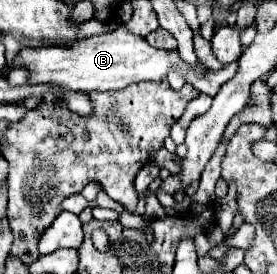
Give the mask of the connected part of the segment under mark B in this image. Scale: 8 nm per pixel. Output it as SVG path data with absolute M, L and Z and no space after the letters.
M119 26L109 34L77 40L71 48L63 48L63 46L23 48L17 56L17 62L29 70L29 80L35 84L51 82L51 84L61 84L71 90L83 90L83 92L121 90L133 82L143 82L143 80L161 82L167 78L169 68L175 66L181 70L187 84L193 84L193 88L209 94L212 98L237 72L237 62L233 62L233 64L225 64L221 70L203 70L203 74L197 74L197 66L185 64L177 50L157 50L149 46L145 38L131 34L125 26Z

